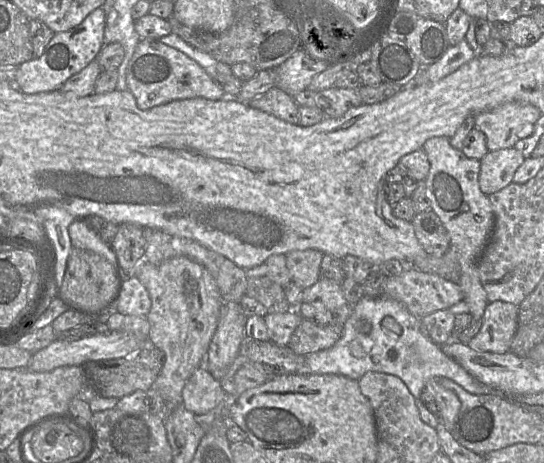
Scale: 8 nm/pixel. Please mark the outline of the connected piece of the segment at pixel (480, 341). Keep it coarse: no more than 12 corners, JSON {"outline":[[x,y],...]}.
{"outline":[[488,302],[479,333],[466,346],[509,352],[518,307]]}

